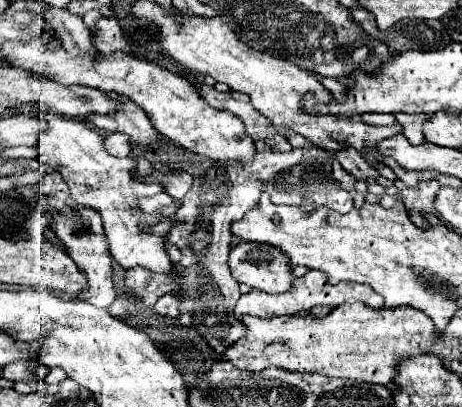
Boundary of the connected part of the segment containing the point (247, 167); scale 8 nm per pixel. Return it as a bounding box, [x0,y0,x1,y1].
[109,148,353,356]

